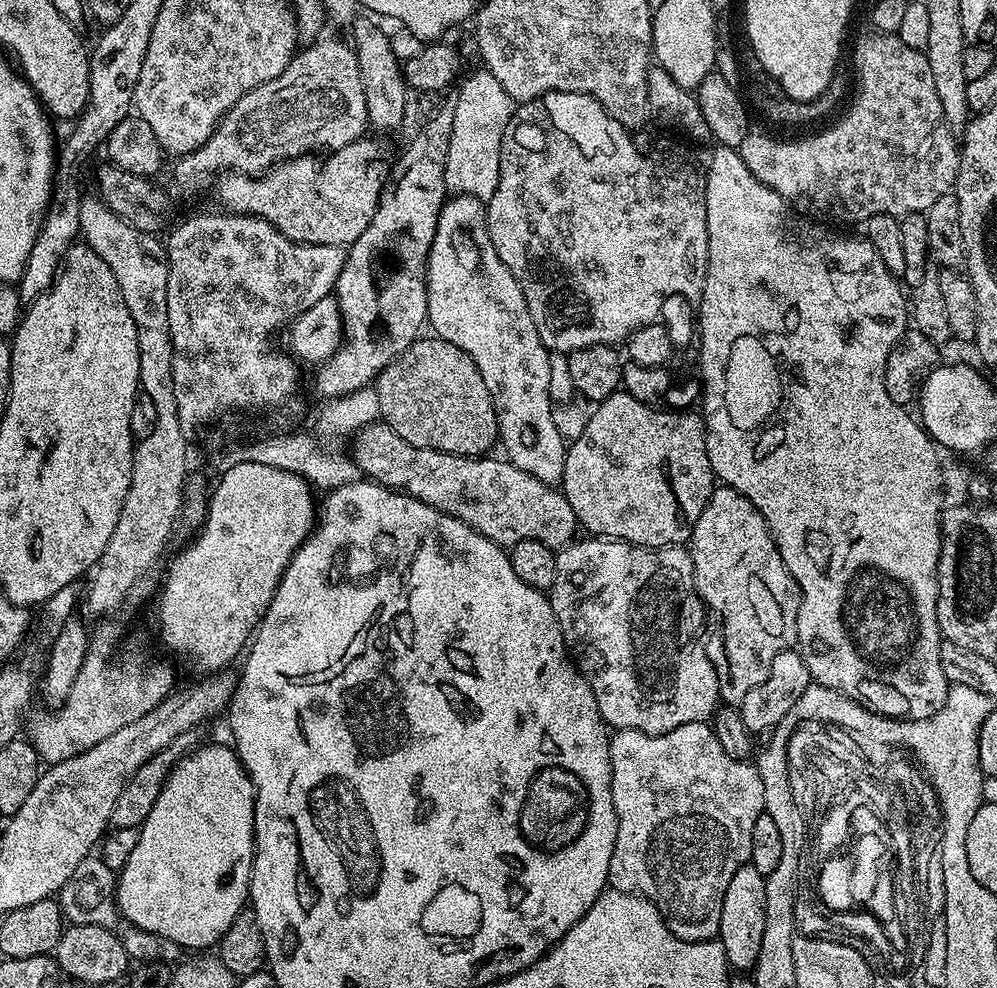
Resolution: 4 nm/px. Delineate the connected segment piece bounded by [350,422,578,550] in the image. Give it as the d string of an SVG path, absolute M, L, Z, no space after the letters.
M383 422L366 425L351 437L350 443L352 443L350 457L367 479L384 484L387 488L401 494L412 496L415 500L426 502L431 508L443 512L445 516L453 516L466 522L466 526L470 526L475 532L490 538L498 545L511 546L518 542L533 540L542 542L542 546L559 550L577 539L576 515L574 510L570 510L570 502L564 497L563 491L538 482L538 478L526 474L526 470L518 470L507 458L488 460L492 458L459 456L449 452L410 446L406 438L394 434L394 430L390 430L390 426Z

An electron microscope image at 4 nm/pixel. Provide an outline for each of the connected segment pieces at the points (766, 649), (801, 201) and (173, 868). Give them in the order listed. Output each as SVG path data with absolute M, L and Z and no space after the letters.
M713 487L692 531L690 551L696 593L720 615L724 631L720 699L725 705L738 706L754 686L766 682L775 656L795 645L800 588L786 570L772 532L754 502L733 488Z
M869 31L869 36L860 36L856 40L856 53L852 60L856 63L856 72L854 70L854 95L851 97L852 105L848 108L848 113L837 122L833 128L828 128L825 132L820 132L817 136L808 136L805 140L775 140L772 136L763 136L756 130L749 131L746 138L742 138L742 146L738 149L742 162L746 164L746 170L750 174L774 190L797 213L803 214L808 218L815 218L820 222L832 222L828 220L837 220L840 224L860 224L863 225L874 214L890 214L897 218L910 214L911 212L927 212L942 194L953 191L956 183L956 172L960 169L960 149L957 139L952 131L948 129L946 118L942 114L942 102L938 102L938 90L934 87L934 74L930 74L930 62L923 51L918 48L906 46L902 42L899 34L889 34L887 32Z
M225 744L197 747L176 761L150 814L139 827L138 846L126 858L126 866L120 869L116 881L119 915L125 916L131 927L158 934L182 950L208 950L211 944L219 945L222 934L230 930L230 922L245 911L250 900L248 887L252 881L252 859L256 856L256 791L244 763Z

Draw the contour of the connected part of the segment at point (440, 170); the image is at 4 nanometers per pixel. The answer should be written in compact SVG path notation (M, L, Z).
M441 103L437 107L436 113L427 117L423 121L424 125L417 130L412 136L412 141L404 148L404 153L391 165L387 180L384 181L384 190L380 194L380 201L374 210L374 218L370 218L370 226L366 226L366 230L362 230L362 234L347 249L344 265L342 266L342 274L338 274L338 282L334 289L334 295L338 306L340 307L340 317L344 323L344 338L339 350L334 353L329 360L324 361L315 369L316 372L316 392L320 396L324 396L325 401L338 399L360 389L367 389L369 385L375 381L376 375L380 373L394 358L401 356L412 345L413 340L421 335L420 327L425 327L428 318L428 255L432 249L432 243L436 237L438 230L438 214L442 210L444 201L449 195L446 186L446 150L450 150L450 130L454 130L454 110L455 103Z

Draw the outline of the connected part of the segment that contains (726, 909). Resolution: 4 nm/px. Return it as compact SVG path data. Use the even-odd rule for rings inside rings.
M750 862L742 865L730 878L730 886L726 886L726 898L722 898L722 922L718 937L720 947L724 949L724 957L736 970L752 970L760 960L760 951L766 948L768 930L768 882L765 876Z

